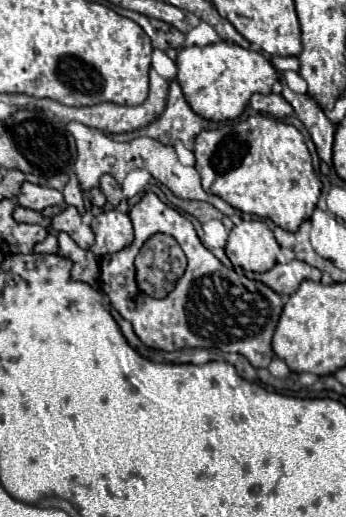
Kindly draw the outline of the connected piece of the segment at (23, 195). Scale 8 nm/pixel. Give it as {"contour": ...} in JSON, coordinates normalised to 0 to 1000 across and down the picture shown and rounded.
{"contour":[[[66,352],[49,387],[55,387],[55,398],[113,410],[136,398],[182,395],[182,375],[171,368],[153,368],[153,364],[136,364],[136,360],[107,360],[107,356],[90,356],[90,352]]]}

